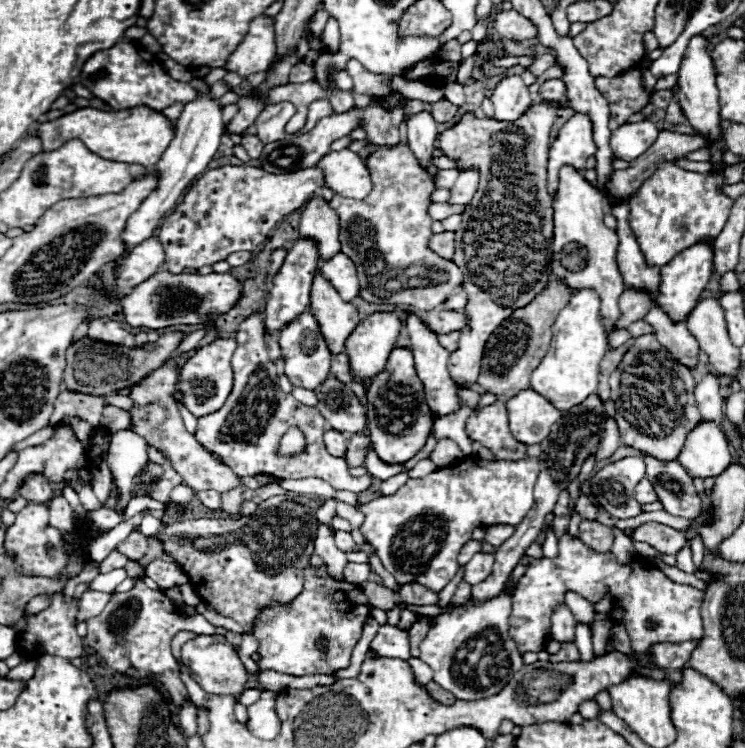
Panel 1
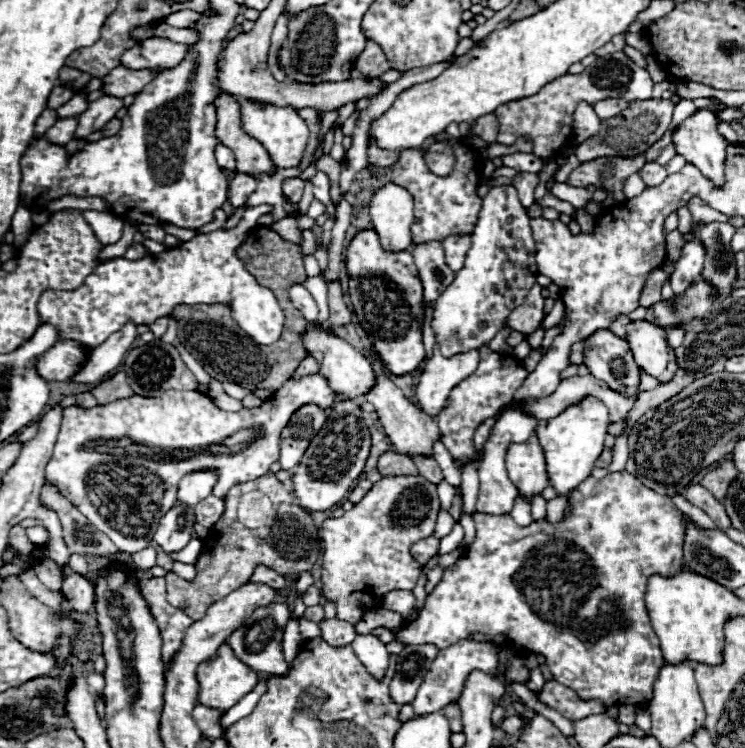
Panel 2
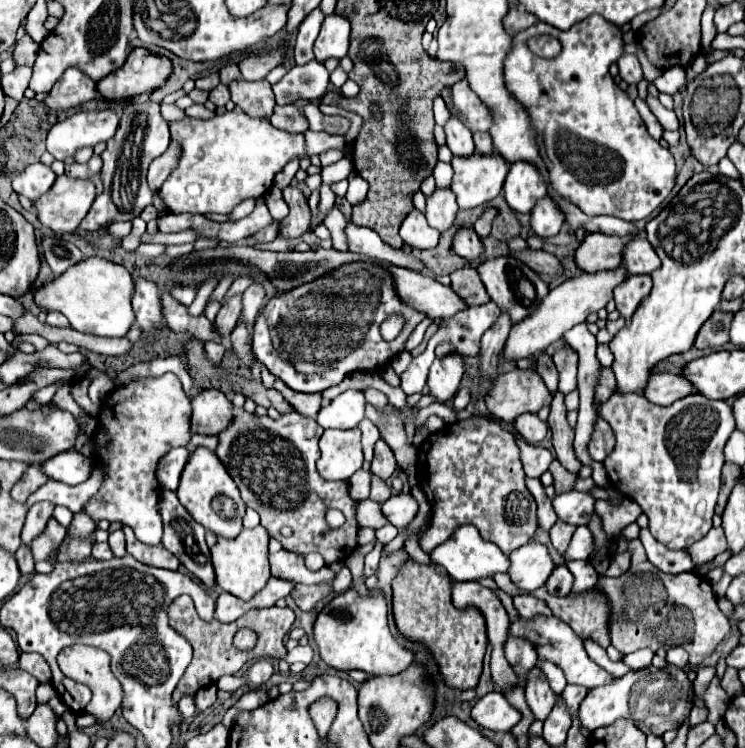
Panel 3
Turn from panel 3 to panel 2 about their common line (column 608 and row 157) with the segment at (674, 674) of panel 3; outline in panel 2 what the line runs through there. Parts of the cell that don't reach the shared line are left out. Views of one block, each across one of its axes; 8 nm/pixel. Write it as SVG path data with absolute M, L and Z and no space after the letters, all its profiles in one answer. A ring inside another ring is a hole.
M708 108L696 110L692 116L688 116L674 132L672 142L676 146L676 152L686 158L688 164L696 166L706 178L714 180L718 186L724 184L724 158L726 158L726 138L718 134L718 120L716 114Z

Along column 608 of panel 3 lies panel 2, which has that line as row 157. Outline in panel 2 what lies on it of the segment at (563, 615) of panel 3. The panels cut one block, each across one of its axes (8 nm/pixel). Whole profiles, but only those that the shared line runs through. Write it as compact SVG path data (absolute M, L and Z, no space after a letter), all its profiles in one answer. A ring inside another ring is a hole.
M646 156L638 158L598 158L586 164L580 164L570 172L566 184L574 188L586 188L590 184L612 190L614 202L624 202L622 186L628 176L636 174L646 164Z

